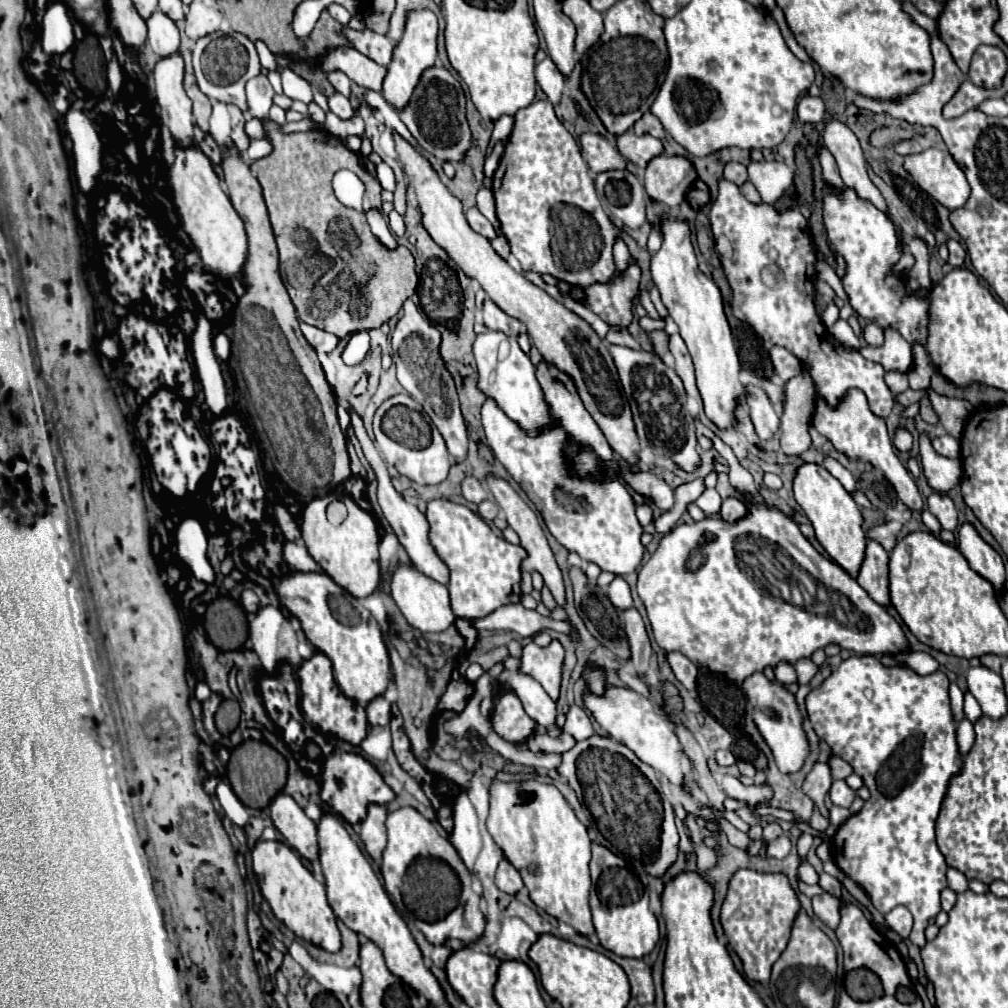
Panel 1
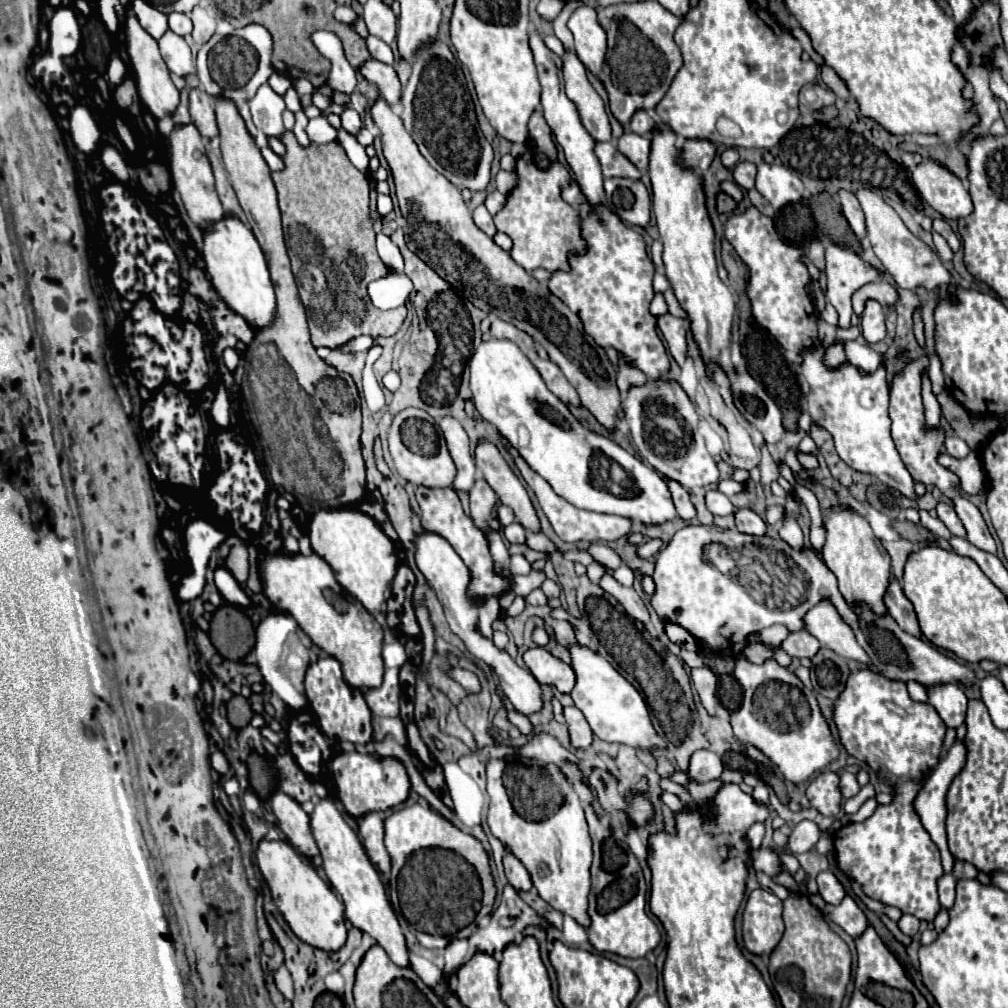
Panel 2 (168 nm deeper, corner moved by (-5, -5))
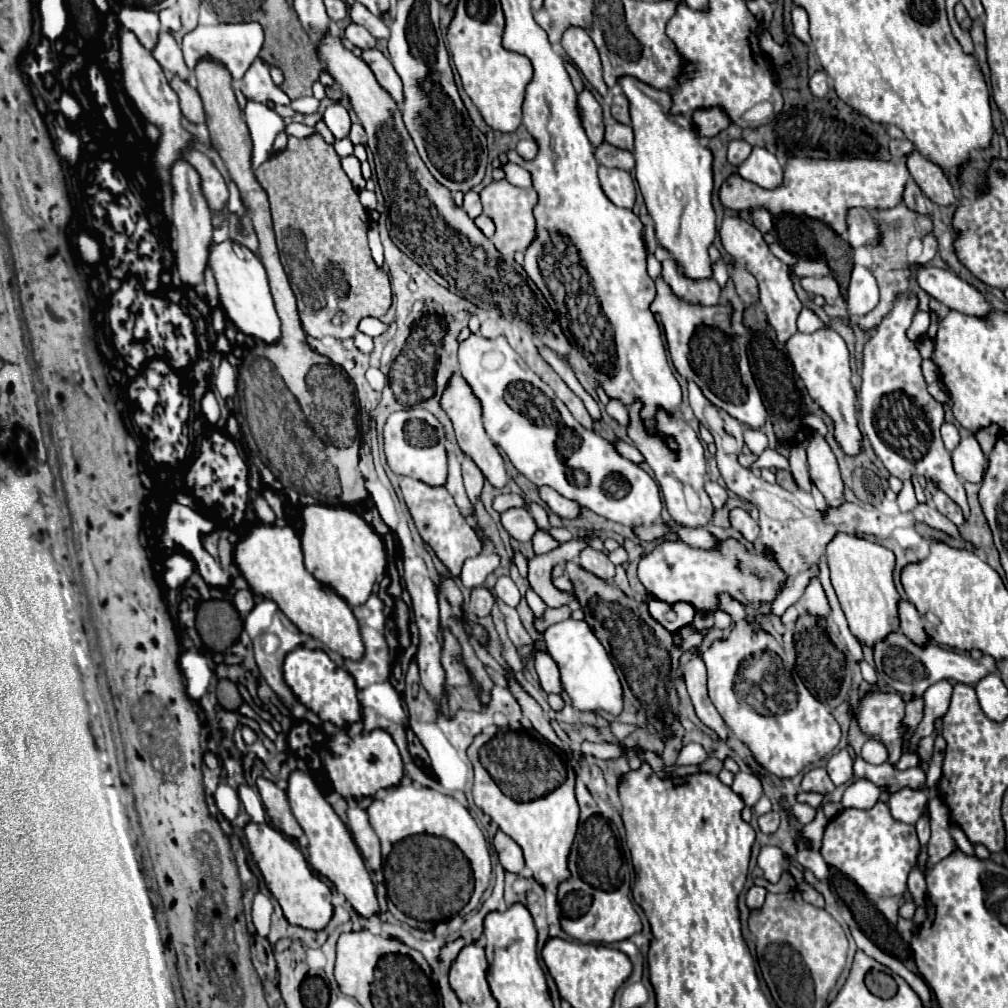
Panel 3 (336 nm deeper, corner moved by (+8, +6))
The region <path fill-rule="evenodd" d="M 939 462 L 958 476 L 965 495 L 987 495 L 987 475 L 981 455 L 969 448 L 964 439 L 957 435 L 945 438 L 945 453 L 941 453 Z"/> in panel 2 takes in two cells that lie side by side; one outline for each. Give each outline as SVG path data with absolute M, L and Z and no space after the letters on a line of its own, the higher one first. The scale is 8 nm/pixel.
M957 435L945 438L945 453L954 458L961 459L966 458L970 454L971 448Z
M971 449L970 454L961 459L949 456L948 453L941 453L939 462L958 476L961 491L965 495L987 495L987 475L978 451Z

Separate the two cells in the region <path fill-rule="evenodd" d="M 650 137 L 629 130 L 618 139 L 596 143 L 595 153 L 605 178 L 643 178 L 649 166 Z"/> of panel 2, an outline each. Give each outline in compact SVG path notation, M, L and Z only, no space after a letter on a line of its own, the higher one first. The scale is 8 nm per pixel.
M629 130L616 139L617 148L640 170L646 173L649 166L649 156L651 149L650 137L635 134Z
M616 140L596 143L595 153L605 178L623 177L633 180L643 178L643 173L620 152Z

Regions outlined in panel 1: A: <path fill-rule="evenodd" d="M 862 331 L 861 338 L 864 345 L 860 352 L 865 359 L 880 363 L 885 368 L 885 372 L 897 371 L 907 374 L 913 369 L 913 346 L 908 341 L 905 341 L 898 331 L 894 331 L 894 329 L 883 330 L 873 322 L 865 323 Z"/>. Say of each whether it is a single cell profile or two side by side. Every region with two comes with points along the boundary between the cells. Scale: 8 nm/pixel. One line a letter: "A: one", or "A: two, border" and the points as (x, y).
A: two, border (884, 330), (884, 341), (879, 346), (864, 345)

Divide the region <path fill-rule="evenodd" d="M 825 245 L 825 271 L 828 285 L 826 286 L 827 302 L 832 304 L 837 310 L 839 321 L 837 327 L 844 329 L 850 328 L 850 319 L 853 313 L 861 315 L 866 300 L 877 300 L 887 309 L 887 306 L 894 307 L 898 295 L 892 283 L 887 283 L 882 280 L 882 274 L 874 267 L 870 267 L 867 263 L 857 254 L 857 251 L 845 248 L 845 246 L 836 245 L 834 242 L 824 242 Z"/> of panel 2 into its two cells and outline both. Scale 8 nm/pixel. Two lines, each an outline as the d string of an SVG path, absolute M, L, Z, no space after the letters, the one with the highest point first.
M824 242L824 245L825 274L828 282L825 296L839 315L837 327L848 329L853 315L852 294L868 283L881 281L882 274L874 267L868 266L857 251L834 242Z
M883 280L875 281L875 283L868 283L852 294L851 301L853 313L861 315L864 305L866 305L866 300L871 299L880 302L883 309L886 310L889 305L894 307L898 295L895 287L892 286L892 283L887 283Z

